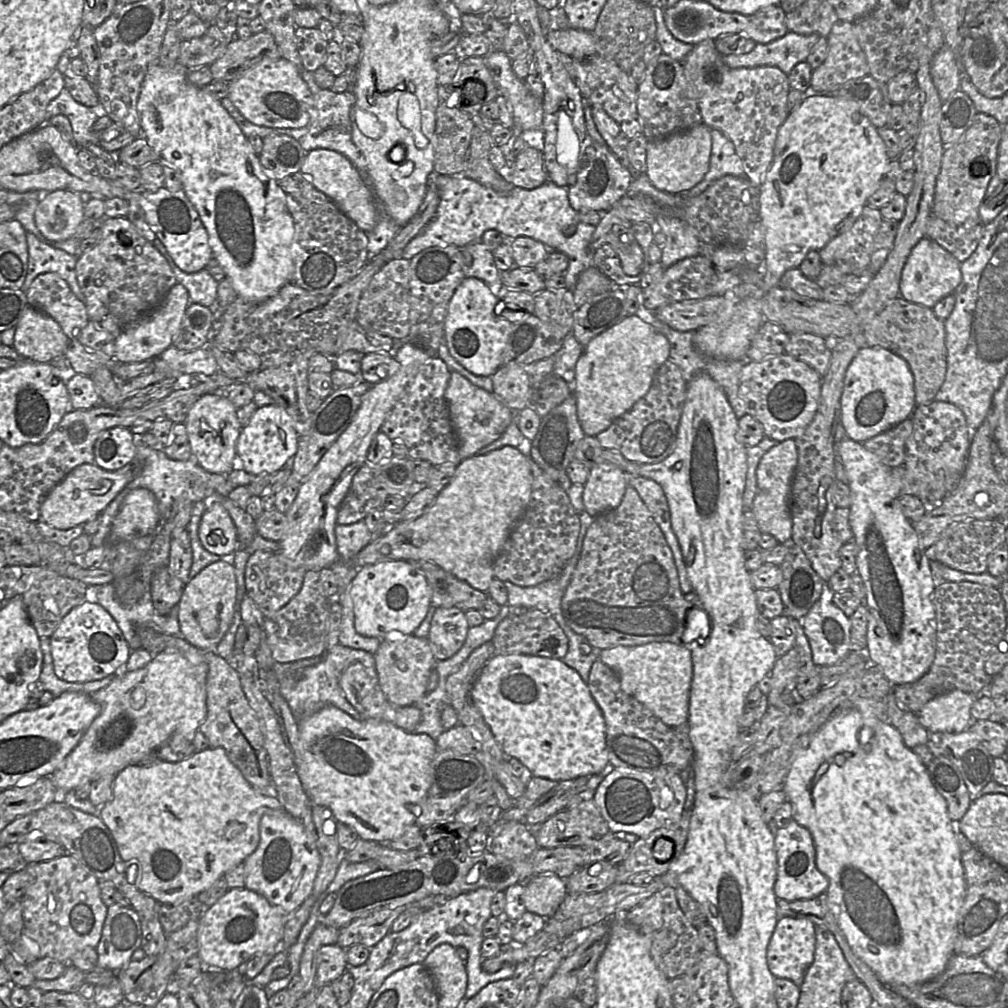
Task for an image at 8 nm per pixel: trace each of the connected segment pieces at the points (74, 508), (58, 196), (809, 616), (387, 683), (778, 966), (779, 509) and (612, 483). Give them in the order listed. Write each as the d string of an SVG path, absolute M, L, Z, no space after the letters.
M132 463L116 471L108 471L94 464L81 464L68 473L47 495L40 508L41 519L59 530L85 524L95 517L133 480Z
M78 192L44 193L35 210L35 224L47 241L67 240L76 235L84 220L84 206Z
M830 599L818 600L802 619L813 663L832 666L850 651L851 621Z
M412 634L403 639L384 638L374 653L374 658L382 691L390 703L397 706L410 706L428 694L429 676L432 667L437 663L428 637L420 638Z
M779 916L767 948L767 964L774 977L786 978L801 986L805 973L814 960L816 925L807 918Z
M786 439L769 449L761 458L756 471L757 493L751 507L763 534L773 536L779 544L790 544L792 537L791 491L798 450L794 439Z
M590 468L590 475L584 484L583 503L585 510L591 516L599 516L609 510L617 508L624 497L630 476L619 468Z

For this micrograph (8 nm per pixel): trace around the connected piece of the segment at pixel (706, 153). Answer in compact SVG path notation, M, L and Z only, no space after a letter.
M704 122L659 140L649 140L646 174L652 184L662 191L676 194L691 190L704 179L708 172L711 152L711 128Z

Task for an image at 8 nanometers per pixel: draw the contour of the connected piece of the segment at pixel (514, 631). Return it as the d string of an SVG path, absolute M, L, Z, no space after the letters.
M510 606L509 615L496 628L492 642L497 655L524 654L563 659L569 648L568 637L550 614L513 606Z

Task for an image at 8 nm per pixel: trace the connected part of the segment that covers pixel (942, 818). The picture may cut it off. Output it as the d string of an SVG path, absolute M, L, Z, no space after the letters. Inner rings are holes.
M856 708L838 709L816 732L807 748L791 763L782 789L792 804L793 819L805 827L813 838L816 866L829 880L825 893L853 952L876 974L879 981L888 987L915 985L940 975L950 957L955 954L959 912L966 896L965 873L956 839L957 828L956 823L949 818L946 800L935 789L926 766L904 745L896 728L875 718L863 719ZM864 726L871 729L872 735L869 744L862 746L858 733Z

